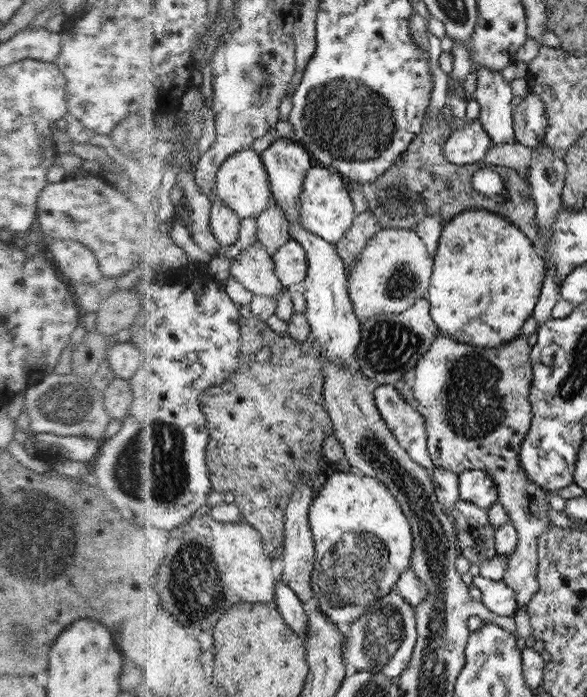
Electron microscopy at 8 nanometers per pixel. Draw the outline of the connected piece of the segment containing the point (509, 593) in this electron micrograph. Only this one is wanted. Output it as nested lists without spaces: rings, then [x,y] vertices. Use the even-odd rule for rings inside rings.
[[[474,576],[474,585],[482,592],[480,602],[497,616],[515,616],[517,612],[516,592],[502,580],[488,580]]]

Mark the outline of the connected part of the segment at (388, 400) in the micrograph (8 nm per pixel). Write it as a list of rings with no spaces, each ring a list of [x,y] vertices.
[[[393,382],[379,385],[375,394],[382,416],[397,441],[414,462],[421,463],[433,473],[435,466],[427,449],[425,415],[404,397]]]

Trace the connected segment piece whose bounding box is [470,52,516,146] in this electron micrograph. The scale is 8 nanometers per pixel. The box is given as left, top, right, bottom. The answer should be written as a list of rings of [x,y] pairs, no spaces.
[[[470,52],[470,61],[472,61],[472,73],[475,73],[477,76],[476,90],[473,96],[476,97],[476,102],[481,107],[478,119],[481,126],[488,132],[493,146],[515,143],[516,128],[513,124],[514,107],[512,104],[513,95],[510,81],[505,79],[501,71],[490,70],[488,66],[480,66],[478,62],[474,62],[472,52]]]

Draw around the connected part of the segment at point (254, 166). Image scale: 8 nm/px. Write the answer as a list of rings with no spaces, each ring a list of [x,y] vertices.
[[[244,149],[229,159],[222,166],[216,186],[216,193],[222,197],[242,220],[250,217],[260,217],[274,204],[273,182],[267,170],[263,153],[254,149]]]

